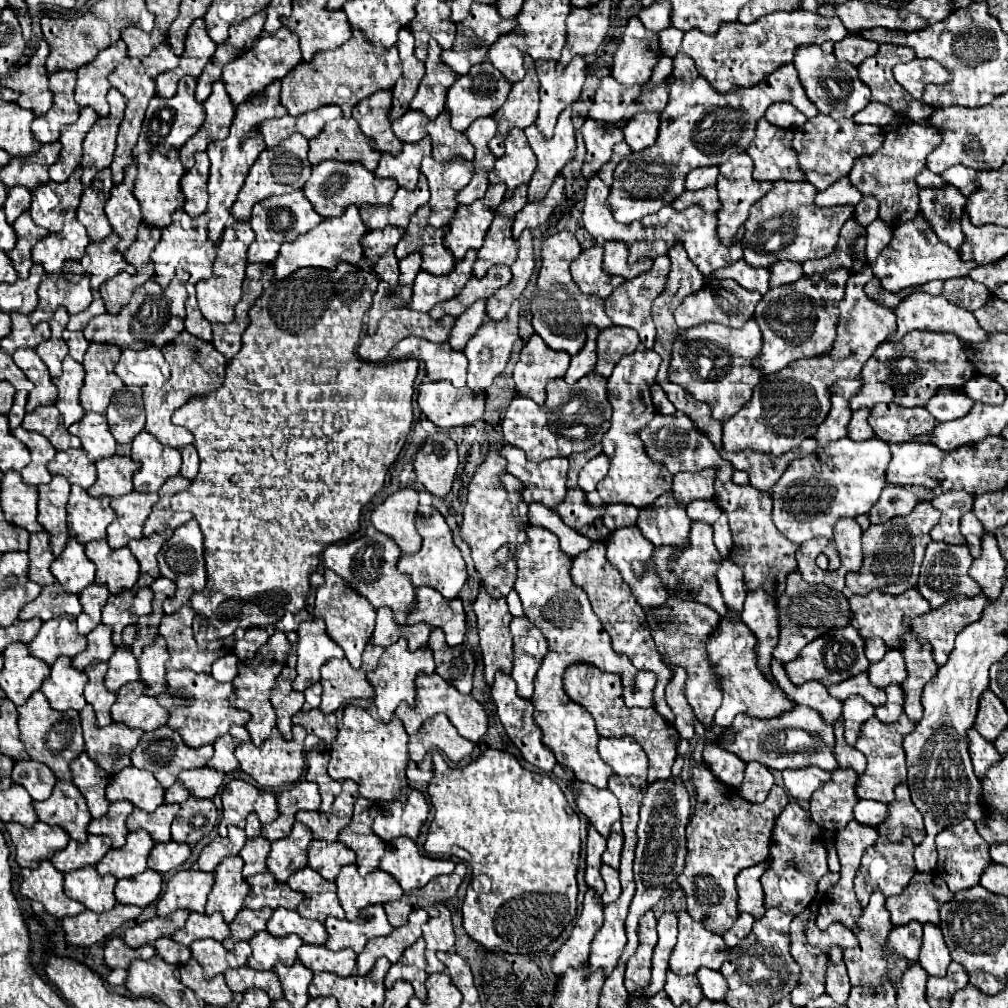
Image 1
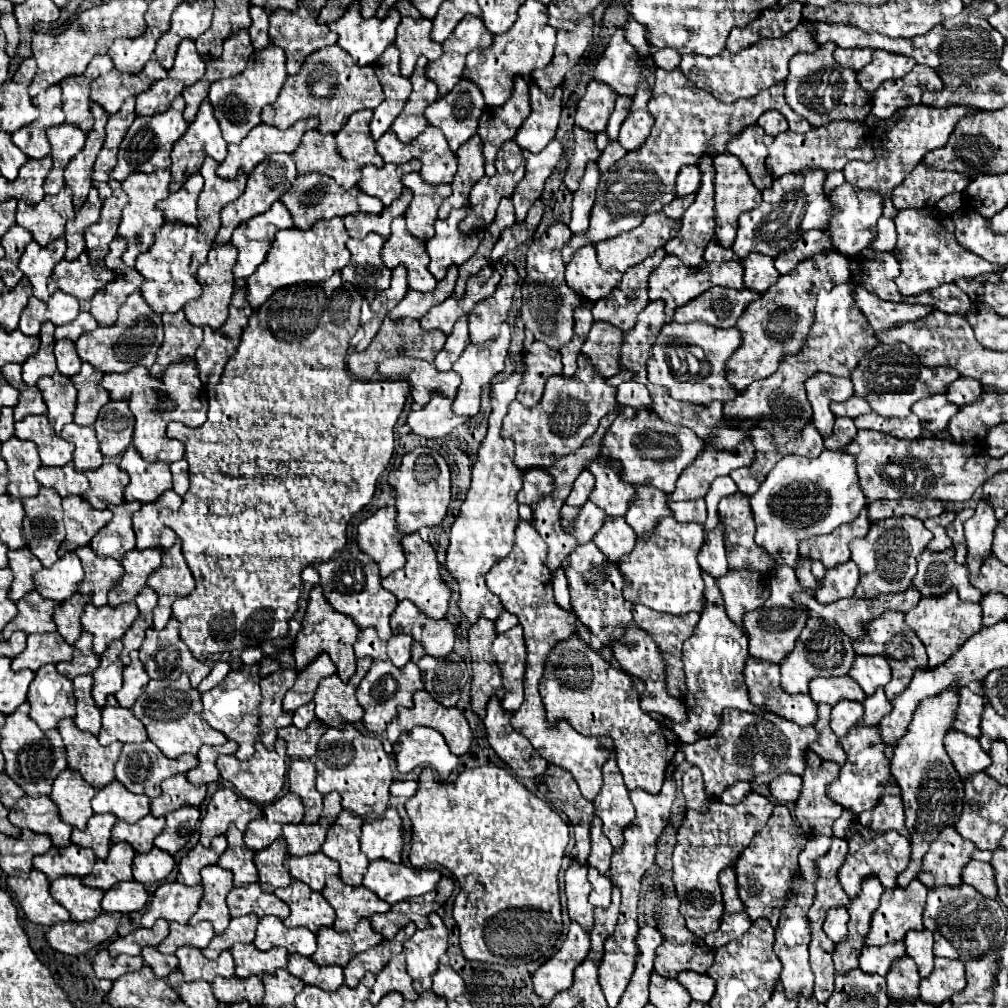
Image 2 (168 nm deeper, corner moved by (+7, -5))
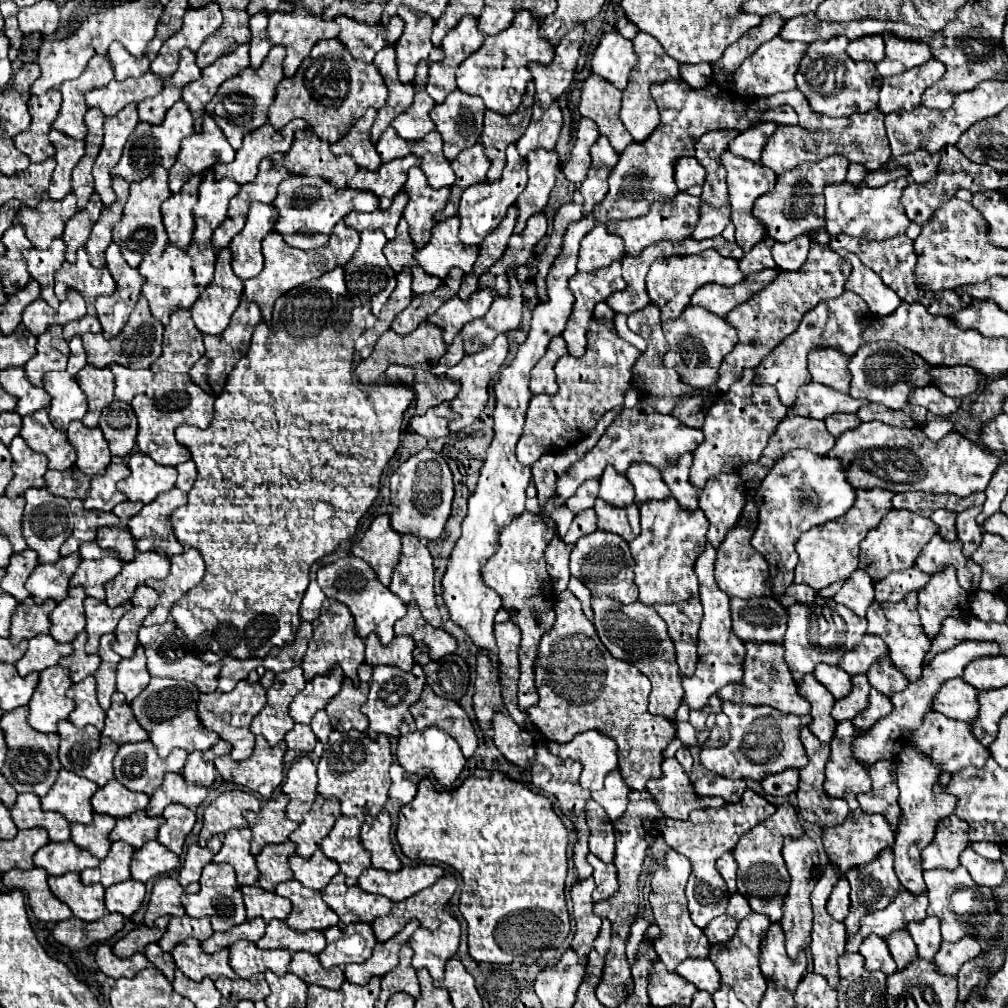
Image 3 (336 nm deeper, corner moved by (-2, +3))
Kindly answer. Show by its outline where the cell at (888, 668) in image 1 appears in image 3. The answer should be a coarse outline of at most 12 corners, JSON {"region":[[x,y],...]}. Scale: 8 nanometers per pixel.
{"region":[[863,636],[857,648],[839,660],[849,676],[867,674],[871,664],[887,658],[887,644]]}

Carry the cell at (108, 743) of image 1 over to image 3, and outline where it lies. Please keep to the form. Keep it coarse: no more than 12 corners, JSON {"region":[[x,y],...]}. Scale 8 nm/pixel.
{"region":[[59,722],[63,768],[99,786],[113,778],[117,744],[99,730]]}

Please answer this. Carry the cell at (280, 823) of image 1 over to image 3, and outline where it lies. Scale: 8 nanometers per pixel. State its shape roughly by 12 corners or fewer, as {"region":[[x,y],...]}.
{"region":[[287,794],[267,798],[251,824],[251,852],[281,844],[299,826]]}

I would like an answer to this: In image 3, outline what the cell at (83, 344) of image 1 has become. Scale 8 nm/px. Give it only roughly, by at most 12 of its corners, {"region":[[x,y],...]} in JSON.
{"region":[[81,336],[69,340],[67,372],[75,376],[87,364]]}

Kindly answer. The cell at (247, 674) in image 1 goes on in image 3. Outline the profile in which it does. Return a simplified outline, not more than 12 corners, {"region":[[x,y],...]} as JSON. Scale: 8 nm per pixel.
{"region":[[261,682],[199,696],[199,720],[233,744],[231,758],[255,748],[249,730],[267,700]]}

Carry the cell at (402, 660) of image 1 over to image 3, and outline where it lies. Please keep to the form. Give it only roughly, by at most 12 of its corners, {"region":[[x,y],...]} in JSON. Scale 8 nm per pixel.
{"region":[[415,664],[373,668],[361,712],[369,734],[397,736],[399,722],[413,728],[409,706],[425,688]]}

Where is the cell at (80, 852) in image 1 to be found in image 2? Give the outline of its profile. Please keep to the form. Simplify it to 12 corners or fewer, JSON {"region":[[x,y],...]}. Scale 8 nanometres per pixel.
{"region":[[70,844],[34,856],[32,866],[56,880],[86,876],[96,856]]}

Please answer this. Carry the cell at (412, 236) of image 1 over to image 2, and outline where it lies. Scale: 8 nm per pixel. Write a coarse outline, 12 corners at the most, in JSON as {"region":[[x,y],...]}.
{"region":[[404,216],[392,220],[384,242],[386,268],[406,266],[408,288],[436,288],[424,242],[406,232]]}

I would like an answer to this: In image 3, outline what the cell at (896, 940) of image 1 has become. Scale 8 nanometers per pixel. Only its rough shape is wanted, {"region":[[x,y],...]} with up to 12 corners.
{"region":[[875,934],[859,948],[867,970],[897,972],[887,942]]}

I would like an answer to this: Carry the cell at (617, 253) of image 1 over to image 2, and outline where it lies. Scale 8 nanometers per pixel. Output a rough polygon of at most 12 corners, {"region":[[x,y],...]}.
{"region":[[654,212],[622,236],[596,244],[602,268],[626,272],[678,234]]}

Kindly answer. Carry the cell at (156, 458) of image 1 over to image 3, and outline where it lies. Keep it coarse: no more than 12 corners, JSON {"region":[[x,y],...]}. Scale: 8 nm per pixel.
{"region":[[131,454],[131,476],[117,486],[131,502],[149,504],[175,488],[175,468]]}

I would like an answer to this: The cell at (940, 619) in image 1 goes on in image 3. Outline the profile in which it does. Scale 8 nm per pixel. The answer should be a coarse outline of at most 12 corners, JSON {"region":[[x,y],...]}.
{"region":[[955,568],[919,590],[919,616],[929,640],[947,616],[973,616]]}

